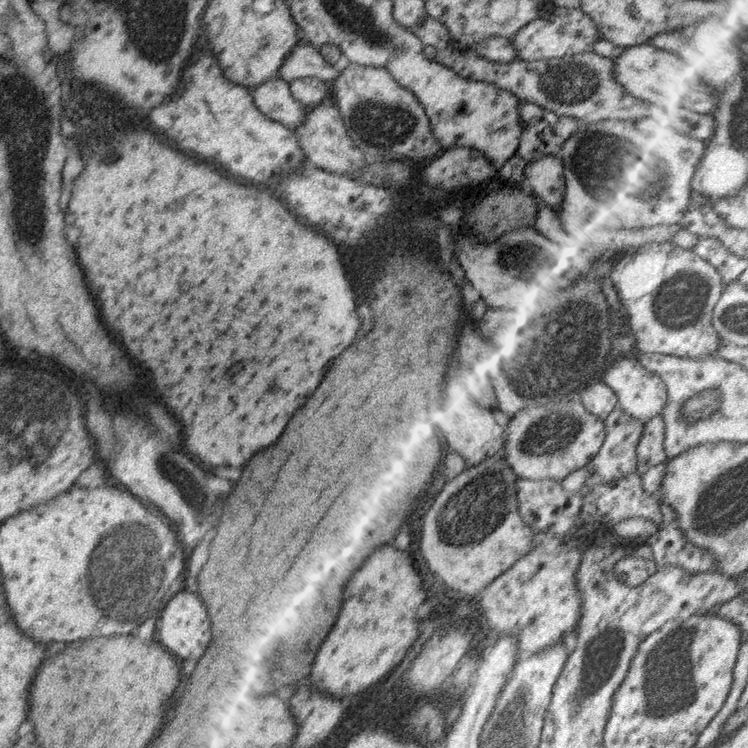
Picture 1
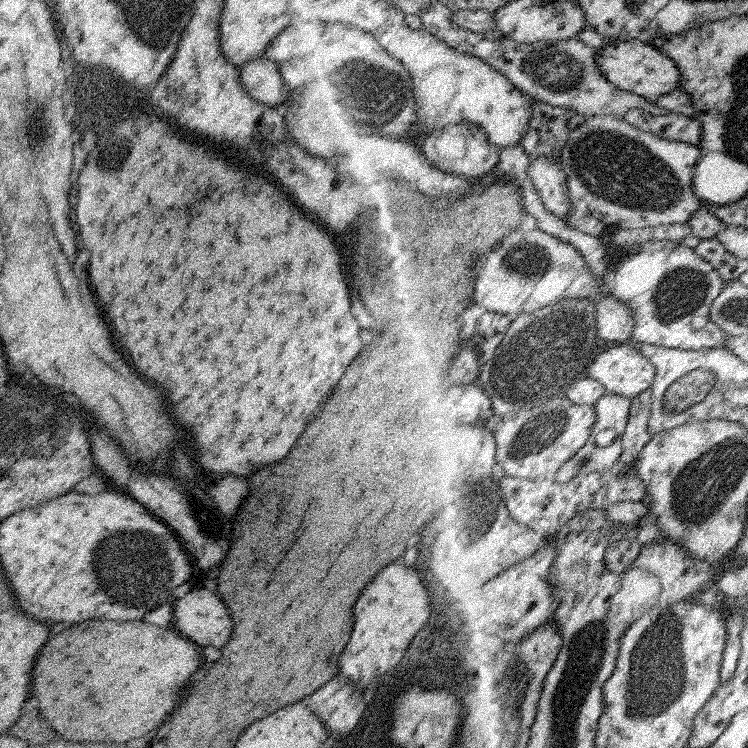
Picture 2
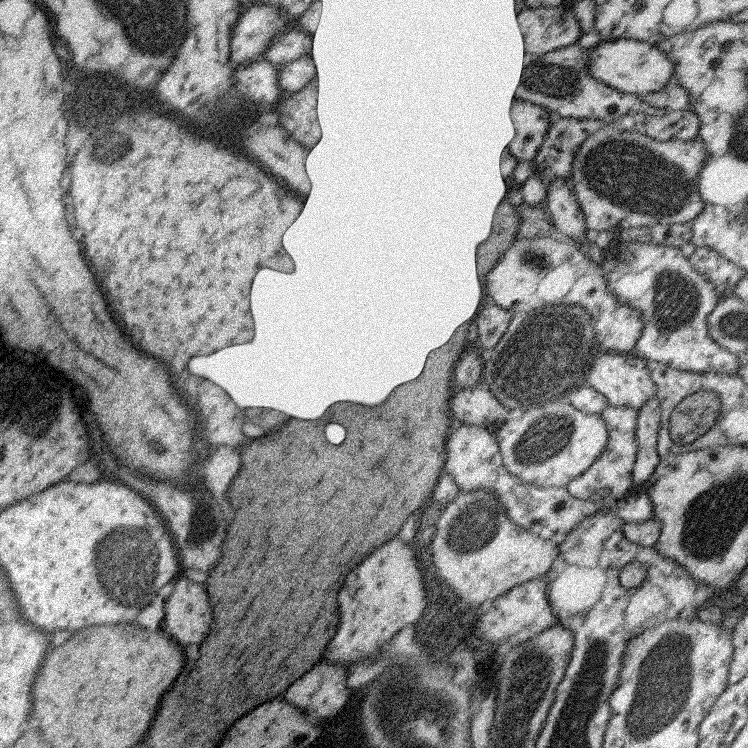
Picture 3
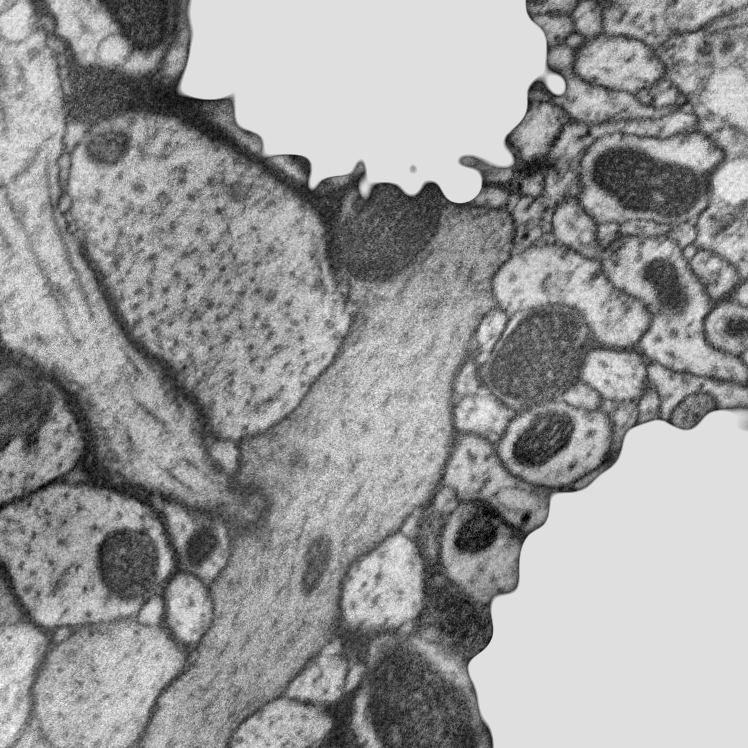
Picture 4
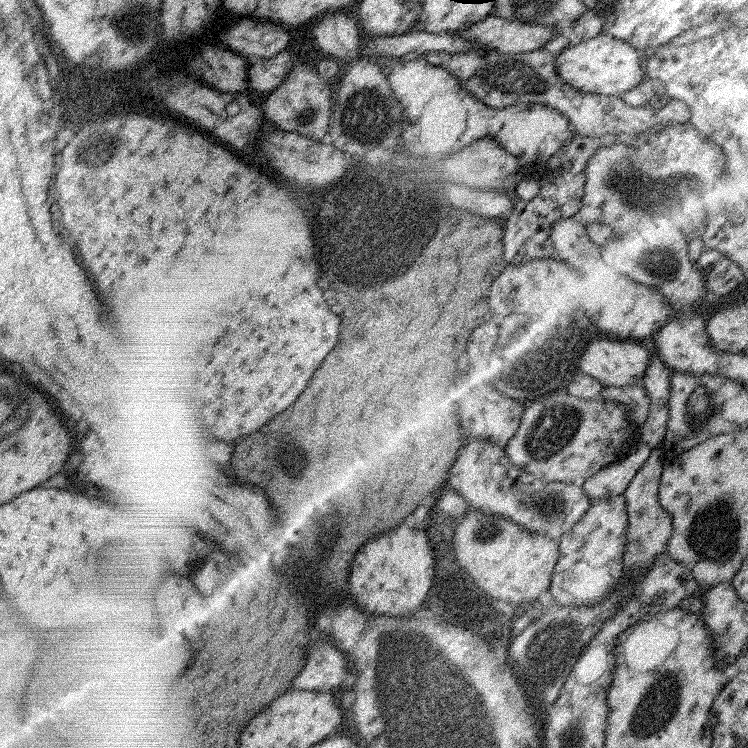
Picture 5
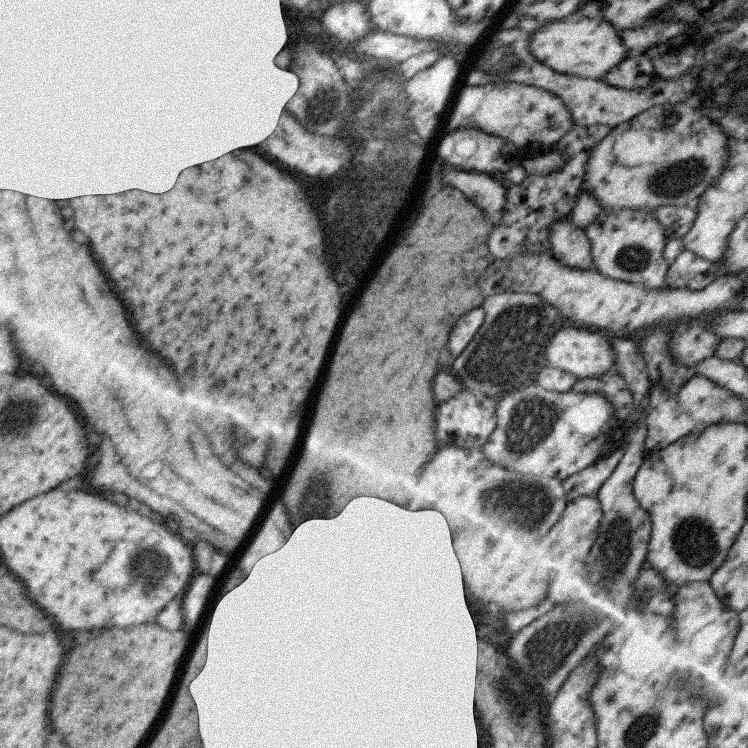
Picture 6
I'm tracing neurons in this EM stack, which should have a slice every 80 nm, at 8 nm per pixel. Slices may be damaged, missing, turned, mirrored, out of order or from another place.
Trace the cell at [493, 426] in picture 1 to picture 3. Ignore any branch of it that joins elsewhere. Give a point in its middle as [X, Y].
[475, 461]

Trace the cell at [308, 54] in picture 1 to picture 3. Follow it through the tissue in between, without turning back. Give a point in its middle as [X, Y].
[292, 45]

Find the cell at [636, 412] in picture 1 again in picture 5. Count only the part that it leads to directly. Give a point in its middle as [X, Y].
[613, 362]

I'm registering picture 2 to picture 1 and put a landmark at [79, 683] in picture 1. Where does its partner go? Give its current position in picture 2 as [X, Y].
[85, 662]

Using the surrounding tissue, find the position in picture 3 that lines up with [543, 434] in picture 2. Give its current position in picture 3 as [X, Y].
[550, 440]

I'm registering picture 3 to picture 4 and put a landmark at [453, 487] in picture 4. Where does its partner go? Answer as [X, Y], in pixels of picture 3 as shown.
[453, 487]

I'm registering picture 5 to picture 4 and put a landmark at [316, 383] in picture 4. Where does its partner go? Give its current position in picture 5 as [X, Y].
[308, 389]

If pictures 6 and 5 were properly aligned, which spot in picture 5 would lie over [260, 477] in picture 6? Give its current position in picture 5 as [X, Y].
[227, 471]

